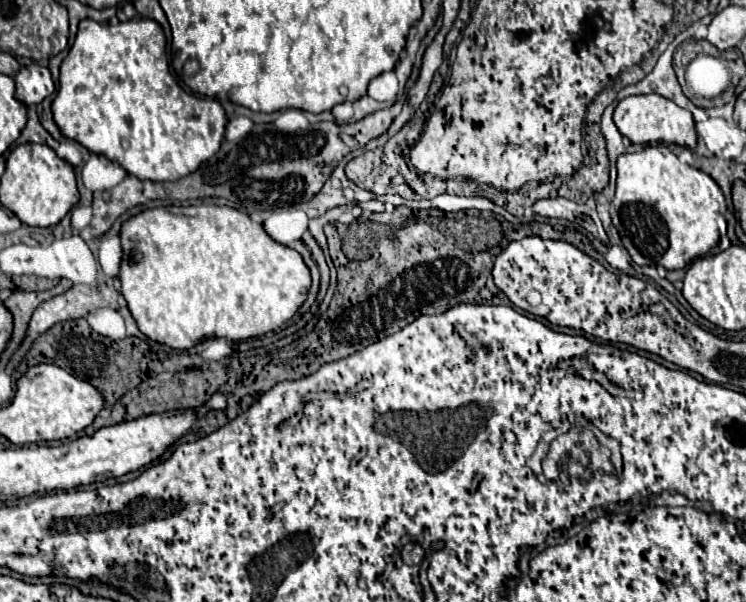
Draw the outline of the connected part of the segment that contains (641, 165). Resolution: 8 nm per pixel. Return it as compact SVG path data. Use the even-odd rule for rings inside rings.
M662 143L654 147L646 147L638 153L626 153L618 157L616 165L618 165L616 197L612 201L610 213L614 227L622 237L622 245L628 249L636 265L650 265L650 267L662 265L668 271L684 269L694 259L706 255L714 245L724 245L726 241L729 245L727 222L724 216L727 211L726 201L722 189L716 185L716 181L710 175L686 163L680 163L678 157Z

